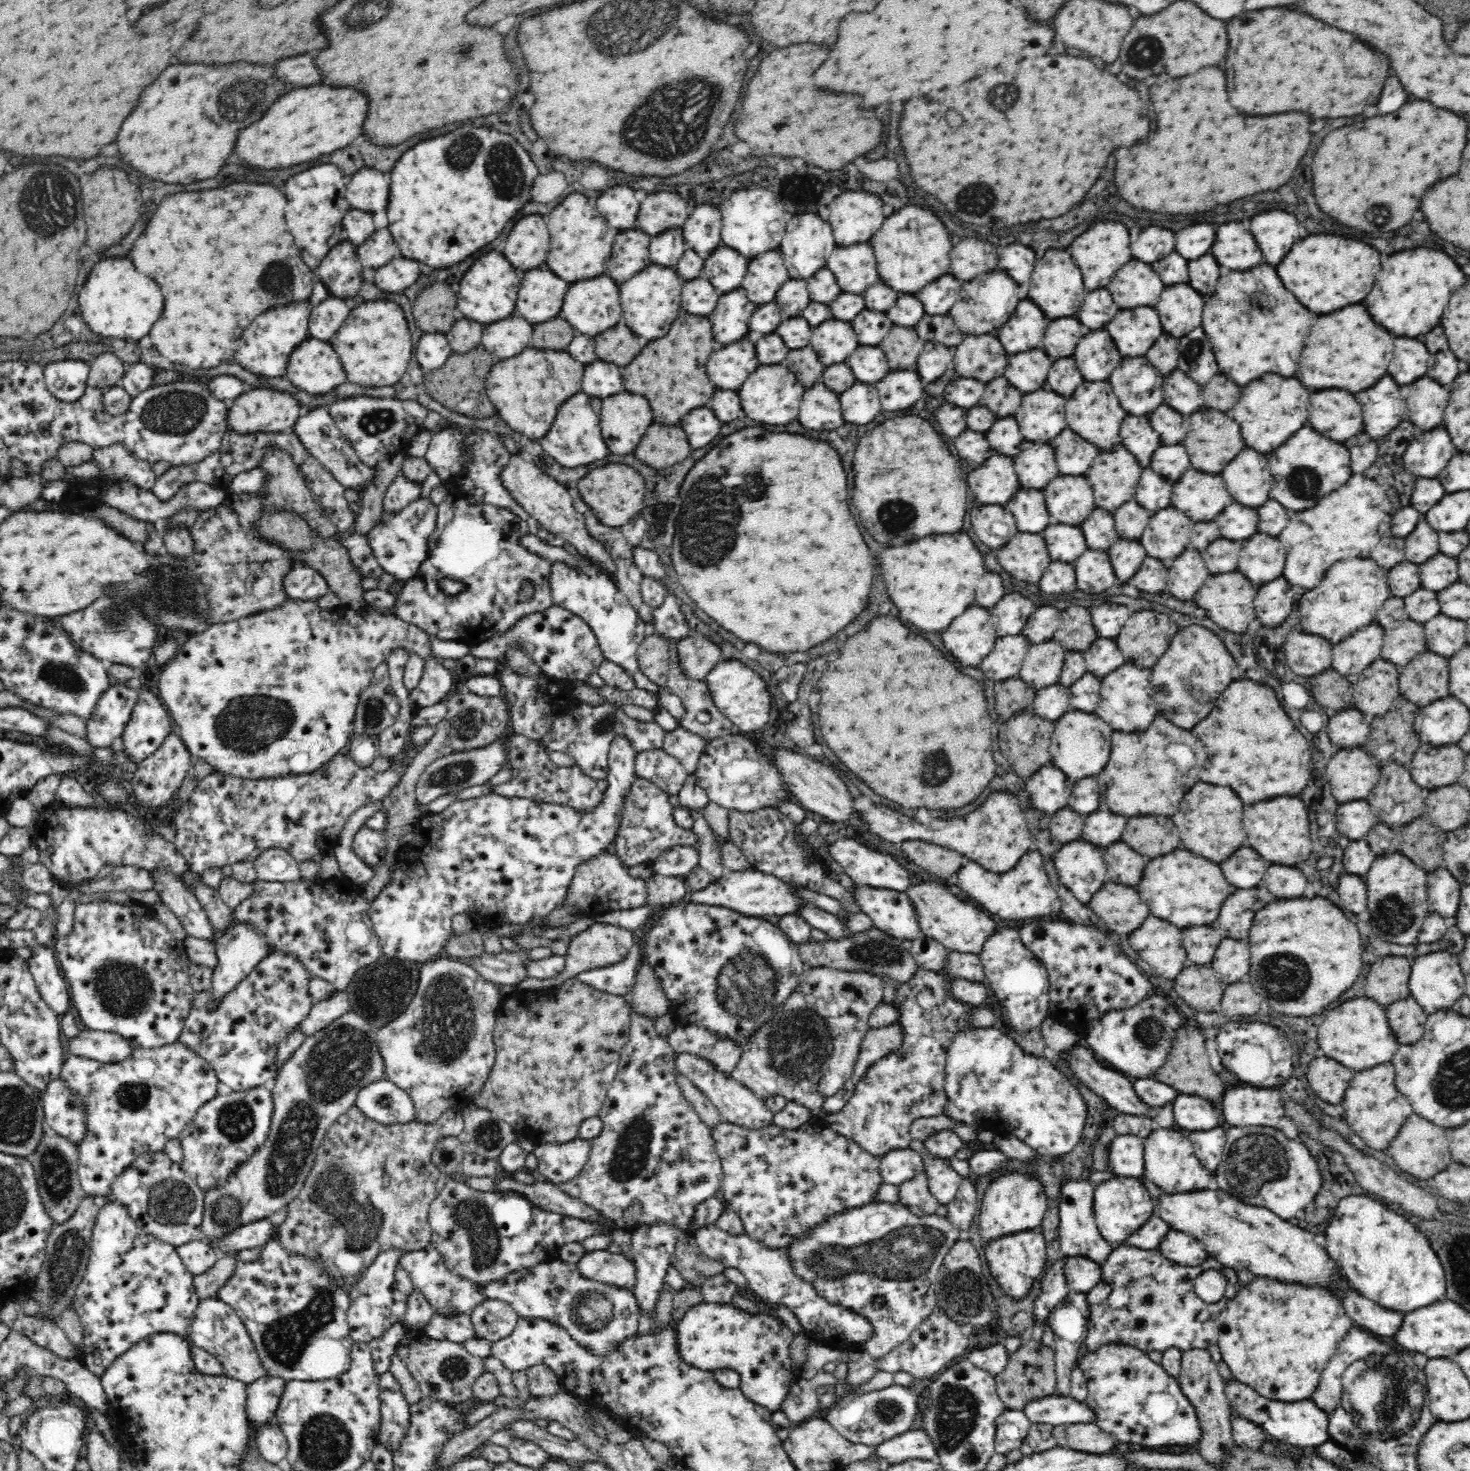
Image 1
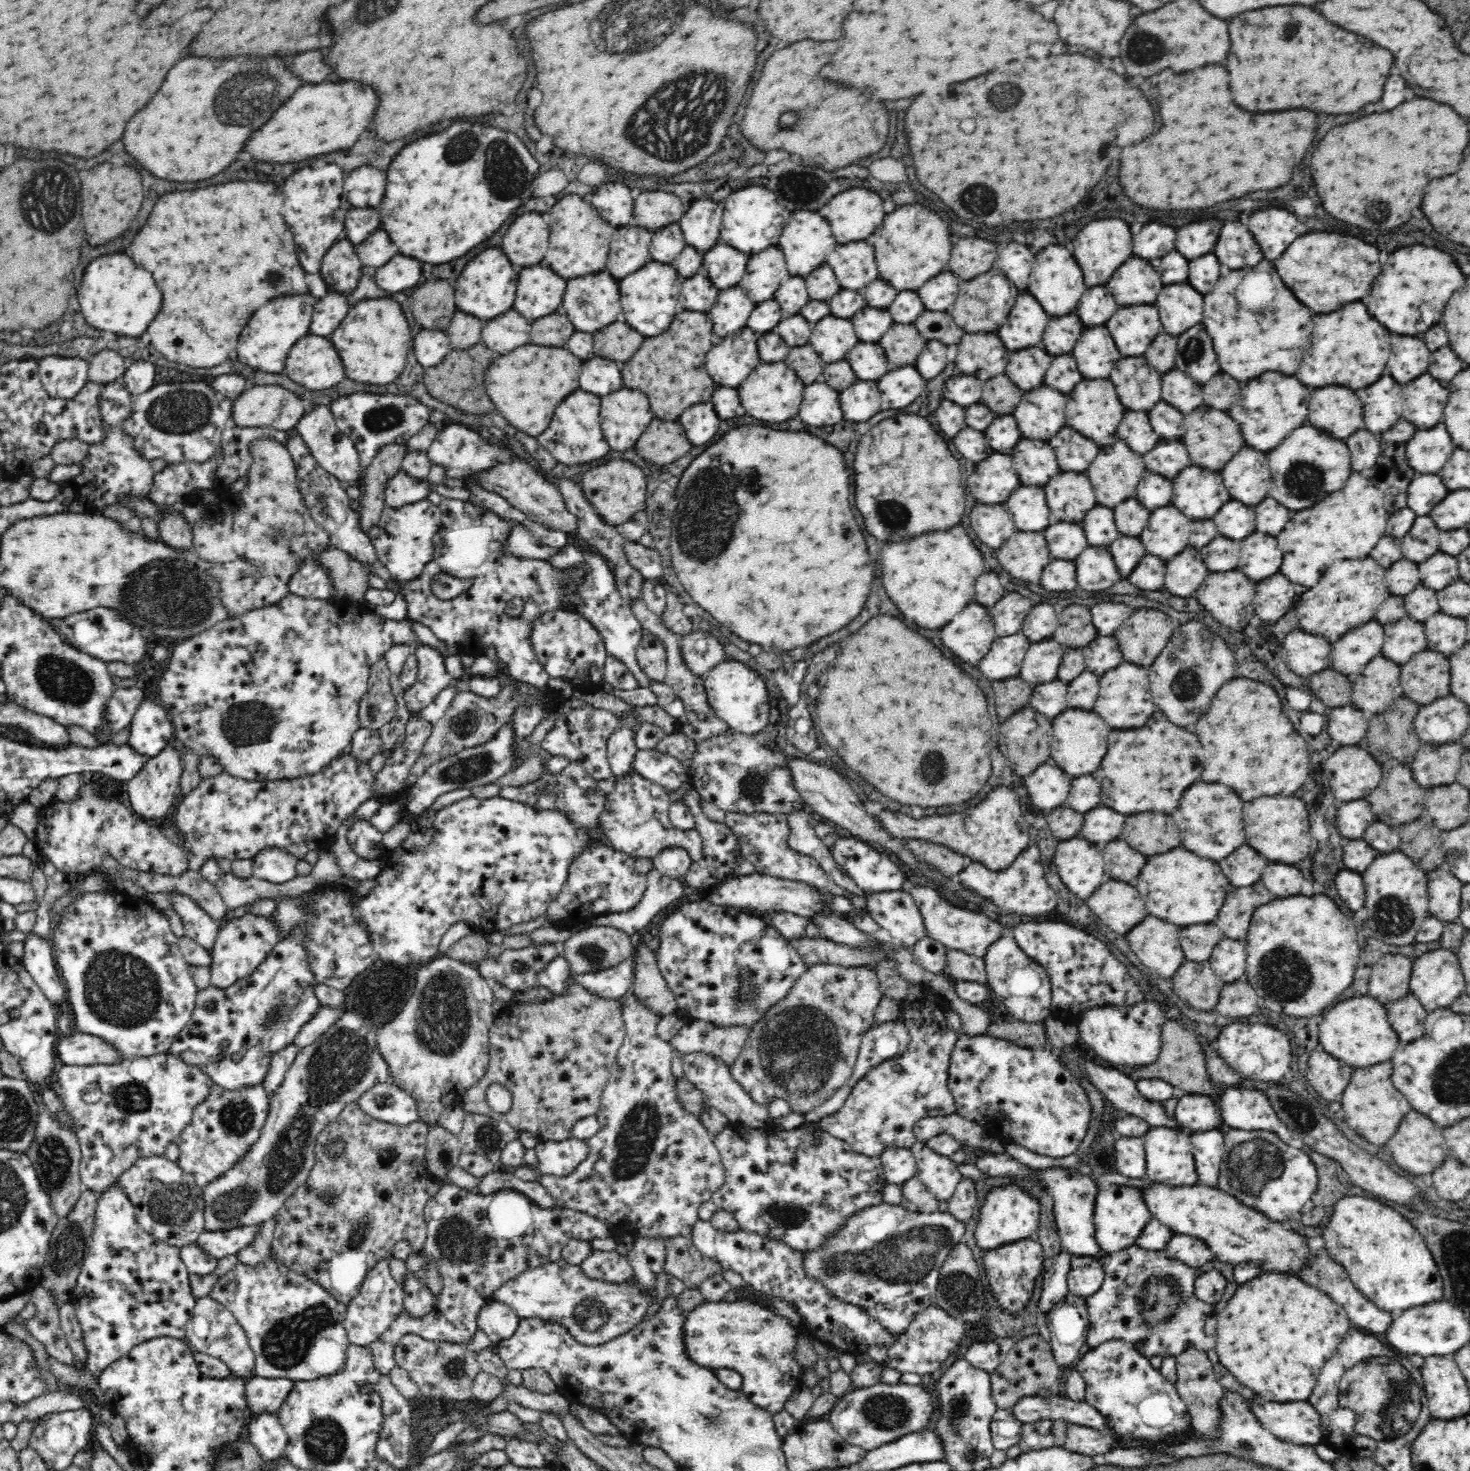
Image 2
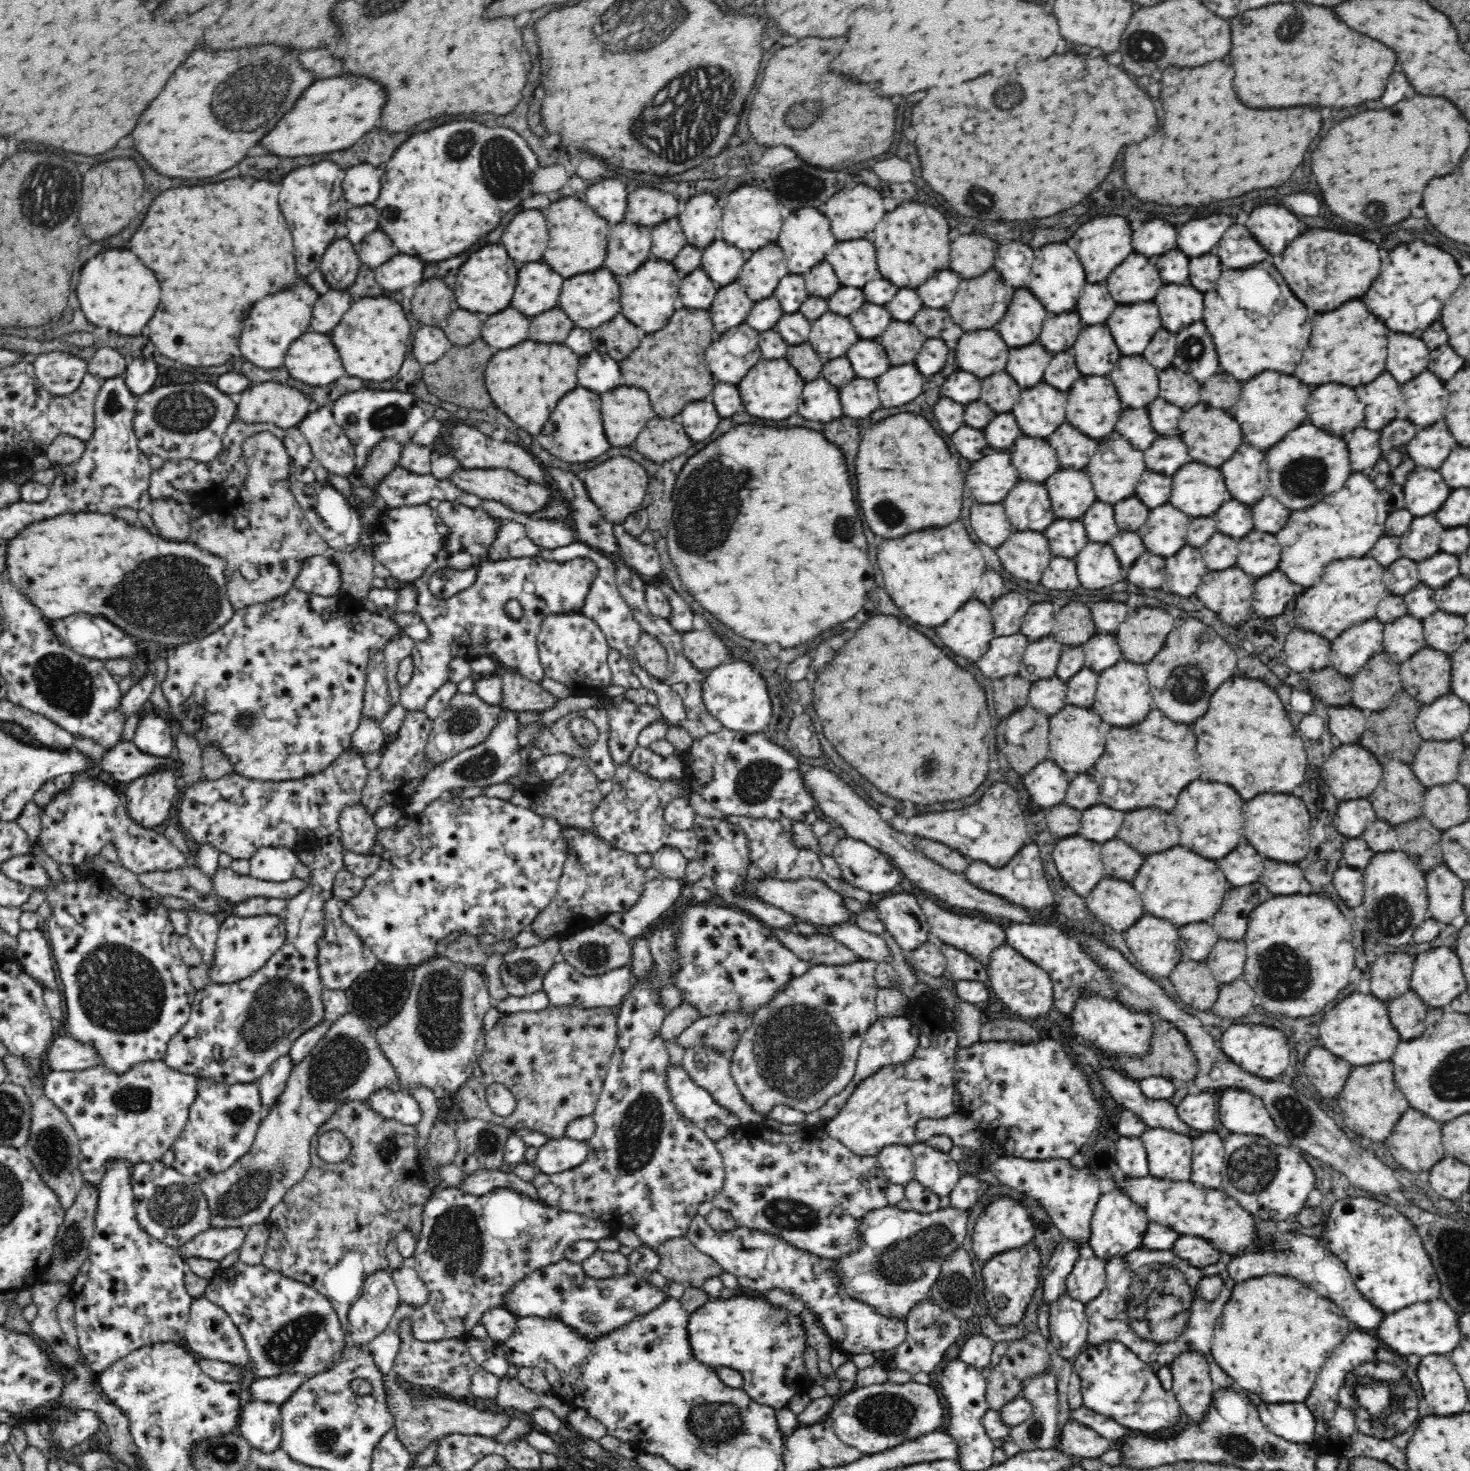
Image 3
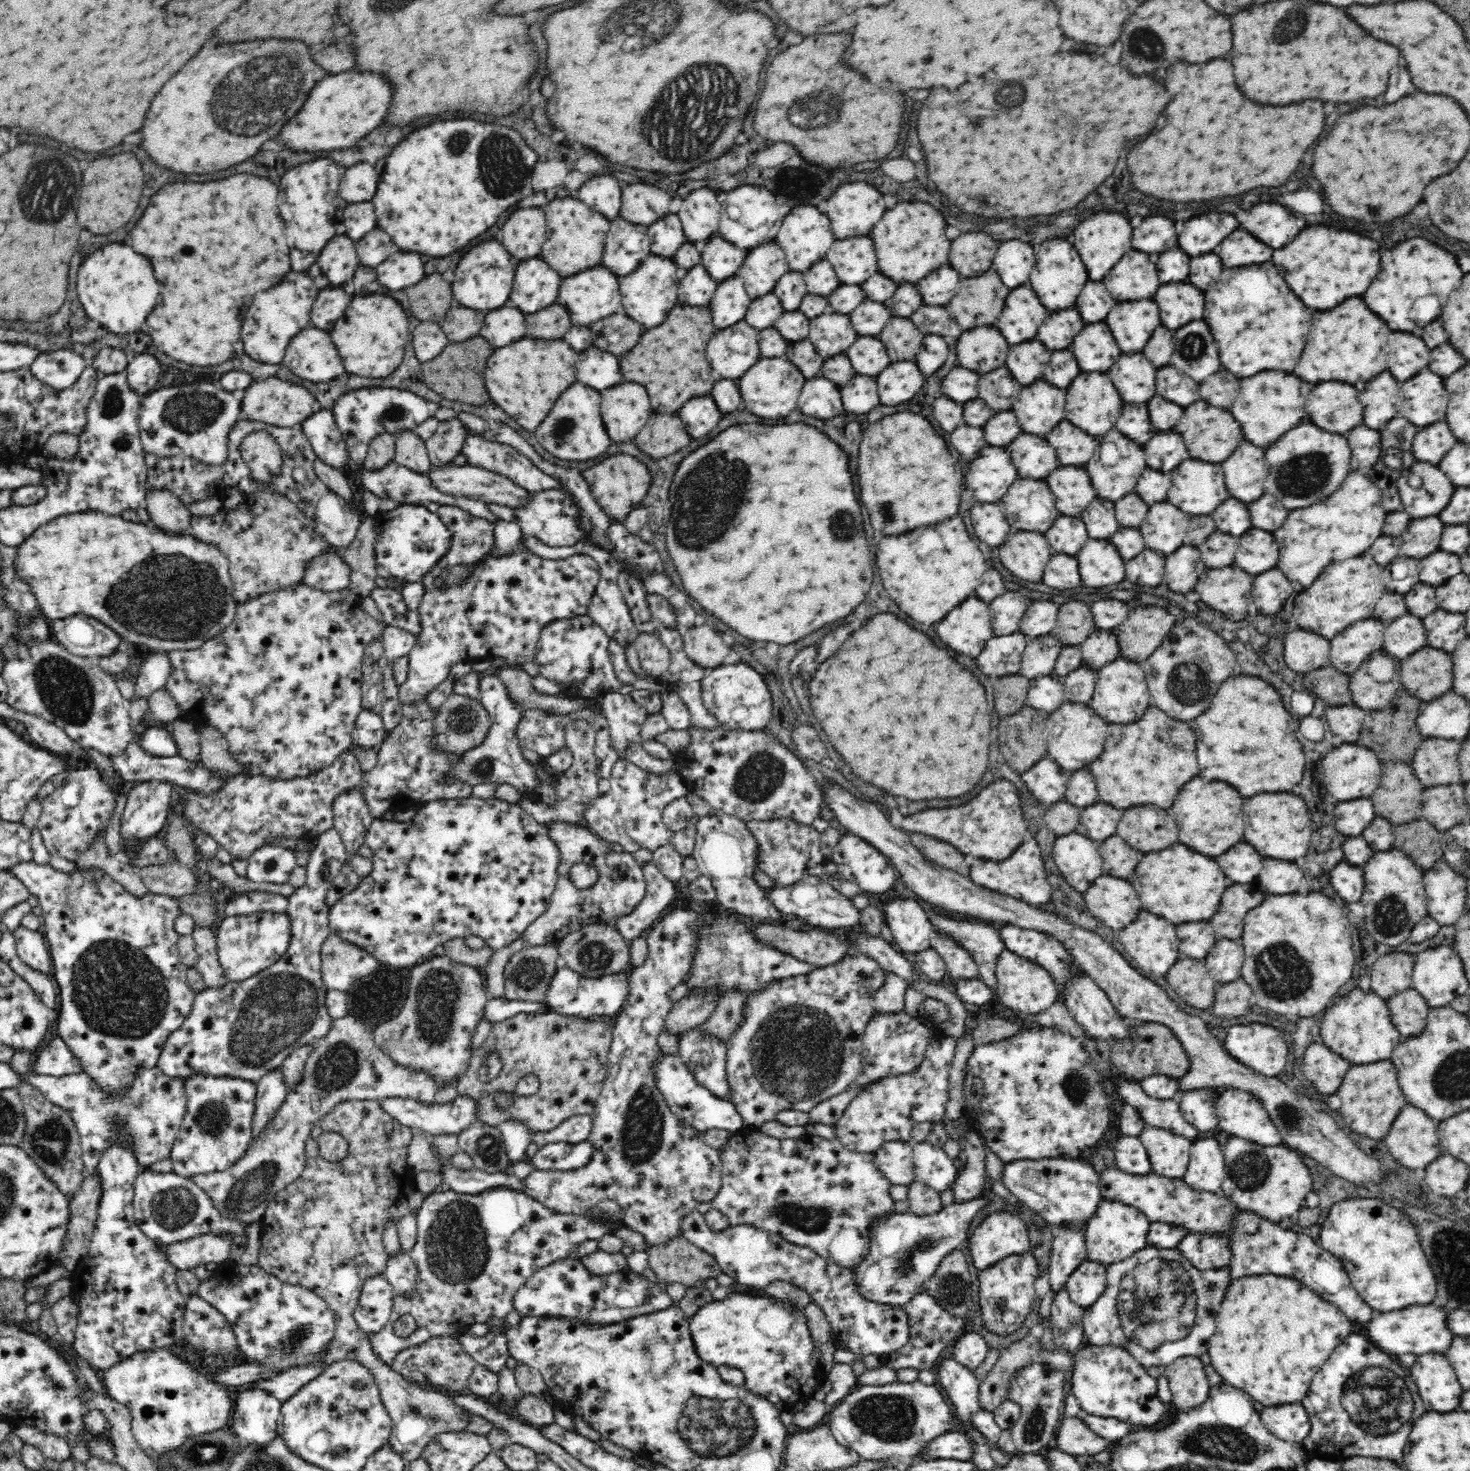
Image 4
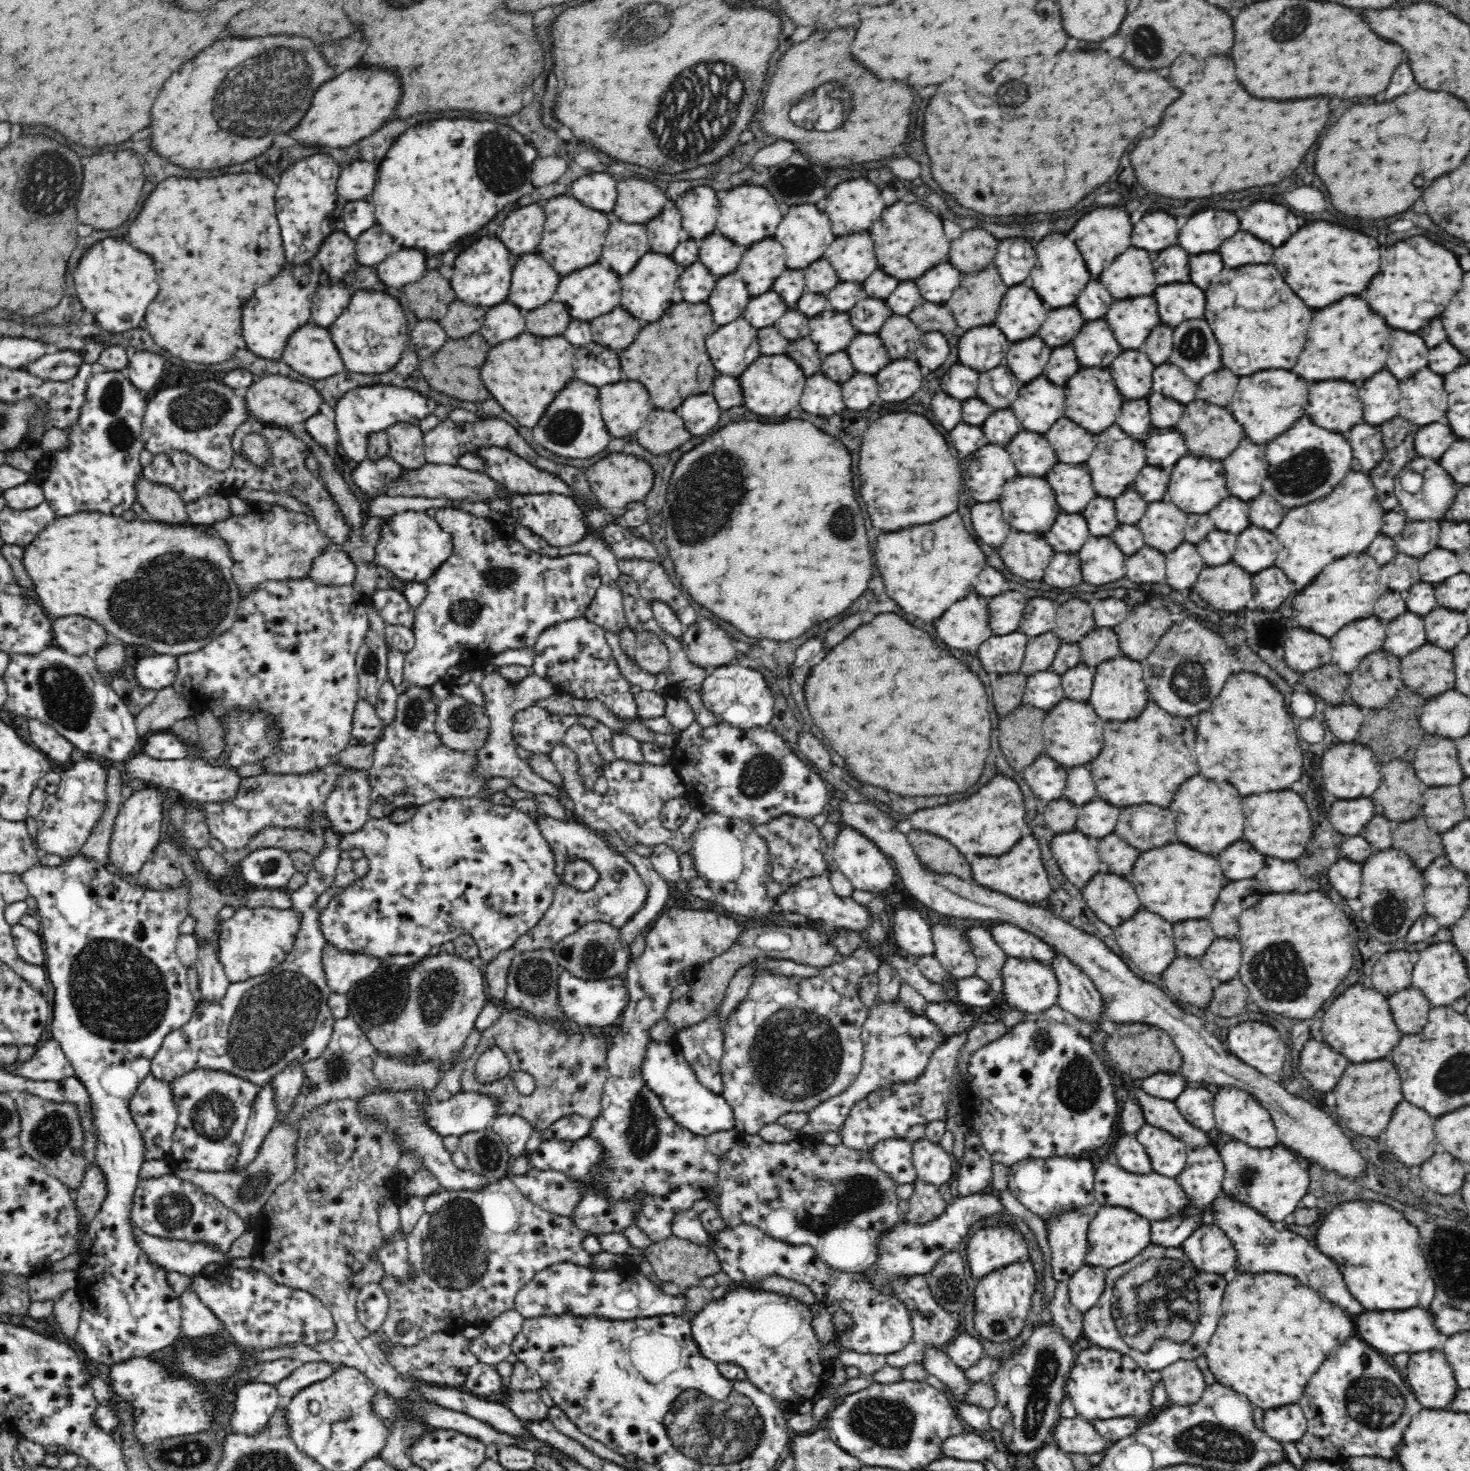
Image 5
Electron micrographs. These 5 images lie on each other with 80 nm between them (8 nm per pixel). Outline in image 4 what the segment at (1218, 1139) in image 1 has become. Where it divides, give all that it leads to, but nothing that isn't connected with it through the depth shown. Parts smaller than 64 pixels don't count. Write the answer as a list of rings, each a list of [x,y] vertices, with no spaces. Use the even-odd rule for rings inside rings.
[[[1198,1139],[1191,1145],[1188,1168],[1182,1176],[1194,1191],[1220,1193],[1227,1175],[1227,1165],[1218,1140]]]

